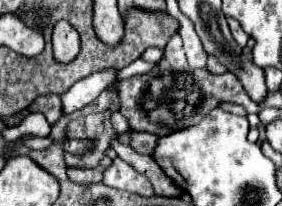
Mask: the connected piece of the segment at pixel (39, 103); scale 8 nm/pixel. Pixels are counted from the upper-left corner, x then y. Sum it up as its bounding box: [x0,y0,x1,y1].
[27,94,63,124]

